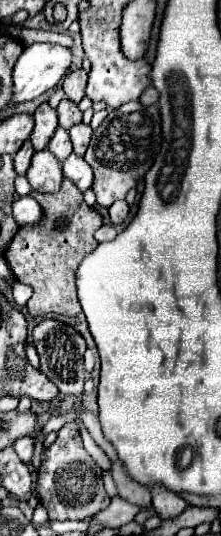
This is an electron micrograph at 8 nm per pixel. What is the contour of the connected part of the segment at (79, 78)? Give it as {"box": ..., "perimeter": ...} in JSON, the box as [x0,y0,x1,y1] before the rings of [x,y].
{"box":[64,68,88,104],"perimeter":[[[80,68],[80,70],[72,70],[66,80],[64,80],[64,92],[66,92],[66,98],[72,100],[74,104],[78,104],[82,98],[84,98],[84,88],[86,88],[86,80],[88,80],[88,74]]]}

